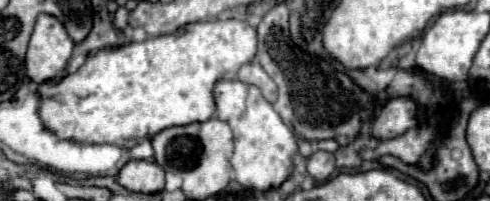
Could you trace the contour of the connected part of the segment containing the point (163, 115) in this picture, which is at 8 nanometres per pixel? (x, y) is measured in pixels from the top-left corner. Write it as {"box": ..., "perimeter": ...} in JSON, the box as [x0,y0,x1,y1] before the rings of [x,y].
{"box":[39,19,257,149],"perimeter":[[[217,19],[217,21],[199,21],[199,23],[189,23],[181,29],[177,29],[175,33],[169,33],[169,35],[159,35],[159,37],[147,37],[145,41],[139,41],[139,43],[127,43],[123,47],[109,47],[109,49],[101,49],[97,51],[93,57],[89,57],[85,61],[85,65],[79,67],[79,71],[63,77],[59,83],[41,83],[39,87],[39,93],[43,89],[43,95],[41,95],[41,107],[39,107],[39,113],[41,113],[41,119],[45,123],[45,127],[53,133],[57,133],[59,137],[65,137],[65,139],[75,139],[75,141],[81,141],[81,143],[111,143],[111,145],[117,145],[117,147],[123,147],[123,149],[129,149],[129,147],[135,147],[139,145],[141,141],[145,139],[153,139],[161,129],[167,129],[167,127],[181,127],[181,125],[189,125],[189,123],[195,123],[195,121],[207,121],[215,115],[215,101],[213,101],[213,85],[219,81],[219,79],[225,79],[225,81],[233,81],[237,77],[237,69],[241,69],[241,65],[253,61],[257,55],[257,29],[253,25],[249,25],[247,21],[239,21],[239,19]]]}

